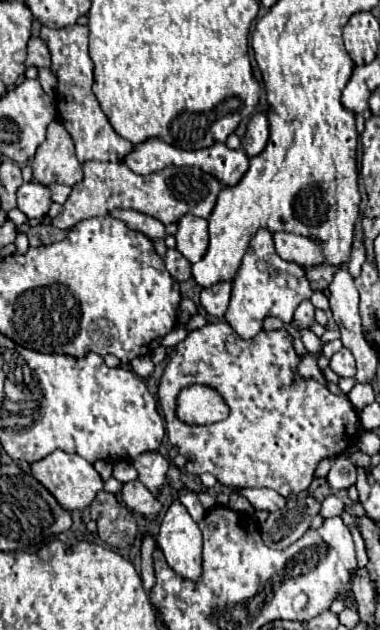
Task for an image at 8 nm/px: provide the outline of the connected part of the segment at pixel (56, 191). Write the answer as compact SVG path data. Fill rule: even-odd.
M51 184L49 186L51 190L51 199L52 202L56 202L58 204L64 204L66 200L68 200L68 196L70 196L72 188L66 185L60 184Z

